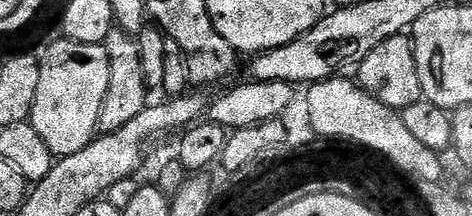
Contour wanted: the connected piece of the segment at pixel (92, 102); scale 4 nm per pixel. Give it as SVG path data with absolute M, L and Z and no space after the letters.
M63 37L57 38L57 43L52 43L45 49L44 55L39 56L40 72L38 73L38 94L34 97L34 109L32 110L32 118L30 120L33 129L38 133L38 137L42 137L42 141L46 141L46 149L50 149L53 156L63 157L70 153L78 153L78 149L86 149L86 145L90 145L93 139L97 138L98 132L96 126L100 120L102 113L102 101L106 101L106 89L110 89L110 57L103 43L83 43L82 41L74 41Z

